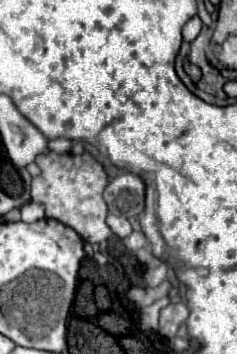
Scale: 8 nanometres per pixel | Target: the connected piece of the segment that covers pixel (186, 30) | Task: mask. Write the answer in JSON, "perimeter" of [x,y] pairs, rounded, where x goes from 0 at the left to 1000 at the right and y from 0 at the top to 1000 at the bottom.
{"perimeter":[[[814,45],[814,51],[772,73],[772,113],[814,119],[840,90],[848,90],[848,56],[840,56],[840,45]]]}

